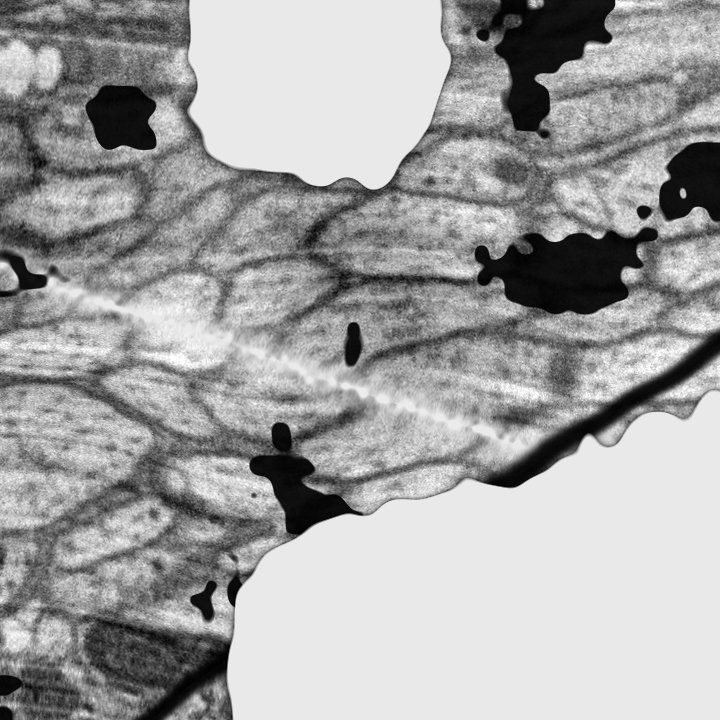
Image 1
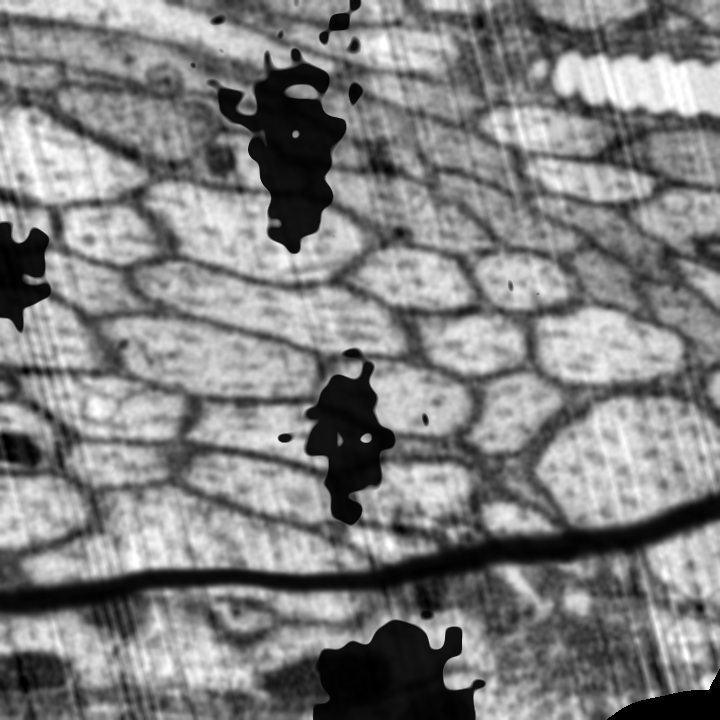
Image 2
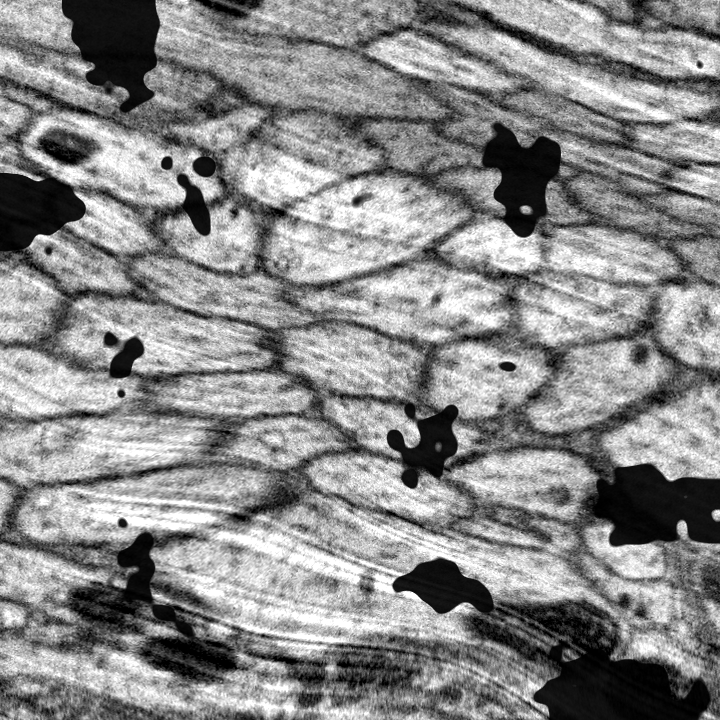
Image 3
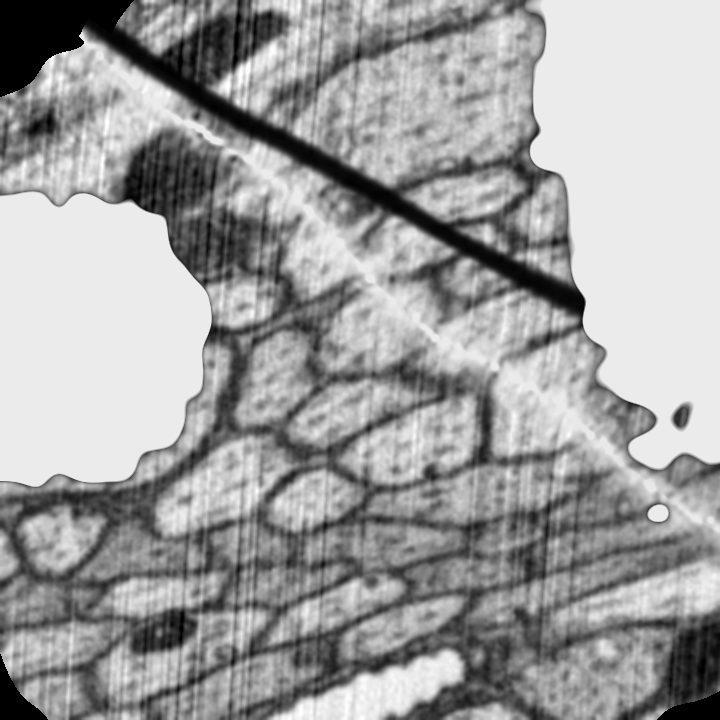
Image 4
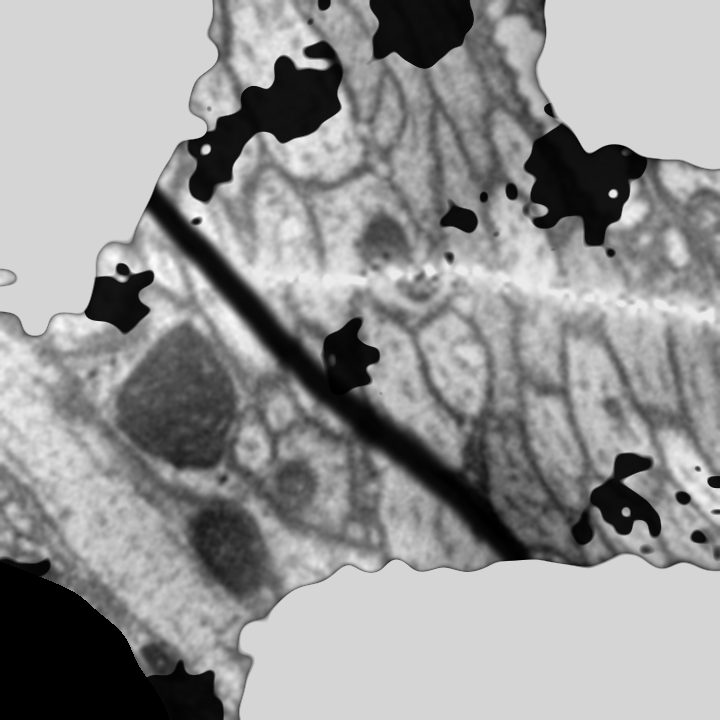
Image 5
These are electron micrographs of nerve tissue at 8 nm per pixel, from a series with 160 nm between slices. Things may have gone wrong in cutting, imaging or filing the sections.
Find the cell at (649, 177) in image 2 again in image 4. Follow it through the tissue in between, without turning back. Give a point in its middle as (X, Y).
(321, 615)

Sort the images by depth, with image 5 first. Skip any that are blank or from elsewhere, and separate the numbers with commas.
5, 4, 2, 1, 3

